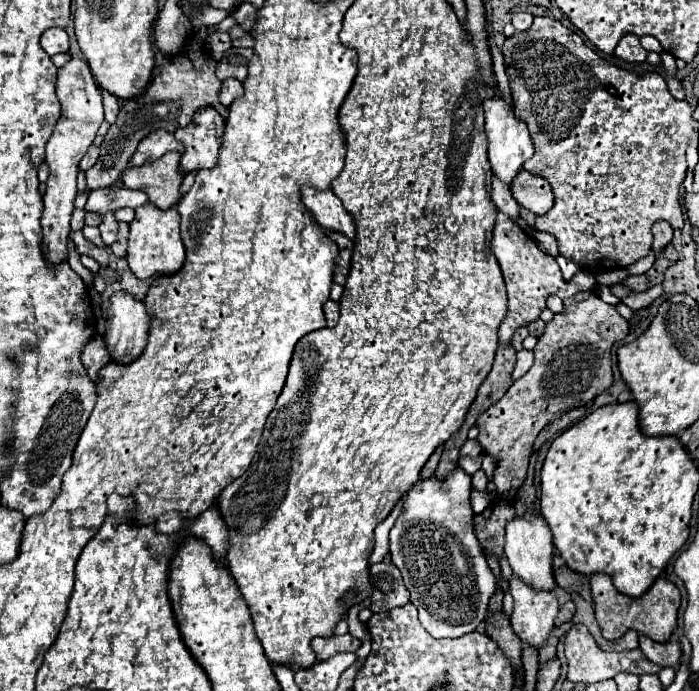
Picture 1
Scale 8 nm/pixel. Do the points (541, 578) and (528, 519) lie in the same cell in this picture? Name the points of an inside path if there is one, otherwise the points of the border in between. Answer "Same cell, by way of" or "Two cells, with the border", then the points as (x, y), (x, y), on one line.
Same cell, by way of (539, 547)

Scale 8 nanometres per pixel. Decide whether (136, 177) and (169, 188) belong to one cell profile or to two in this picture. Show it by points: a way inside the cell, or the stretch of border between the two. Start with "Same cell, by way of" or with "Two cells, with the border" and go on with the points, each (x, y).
Same cell, by way of (168, 187)

